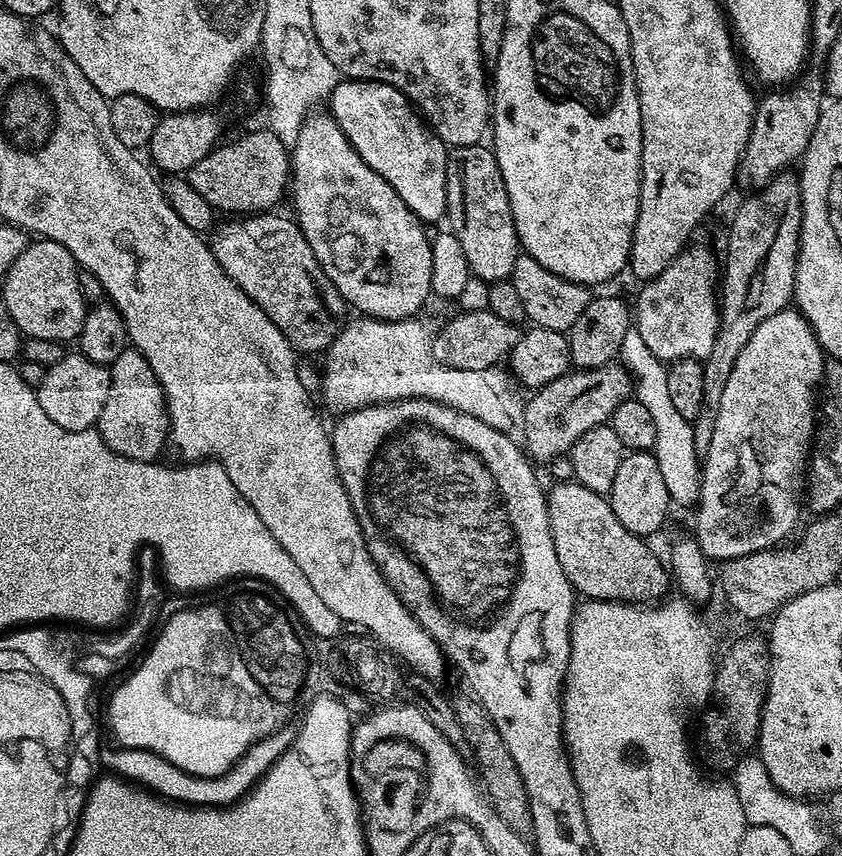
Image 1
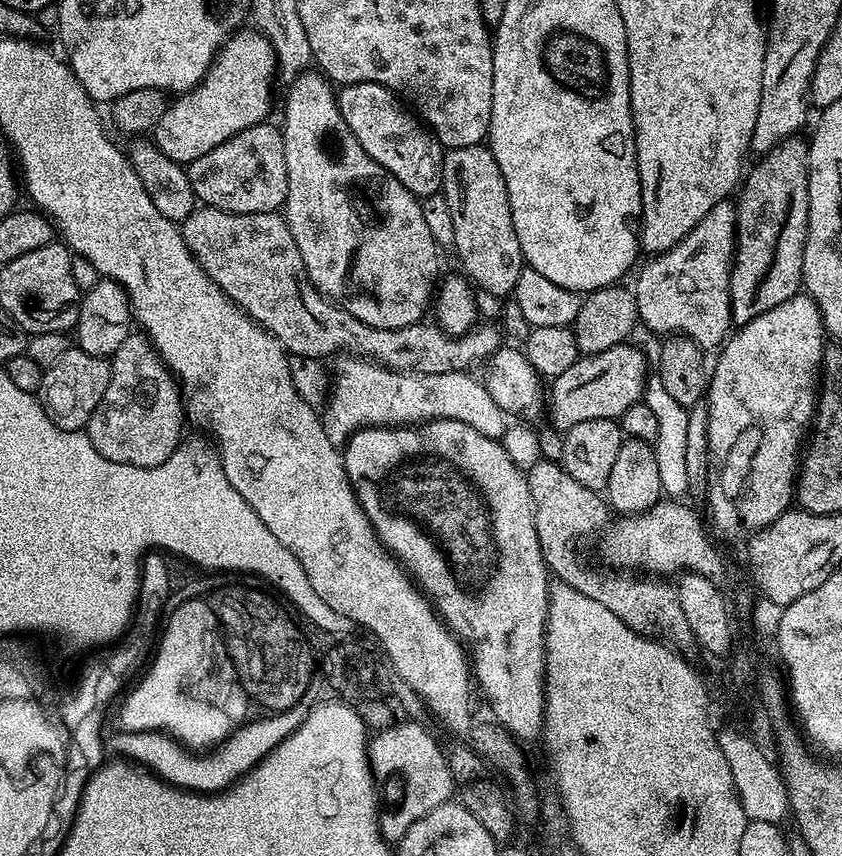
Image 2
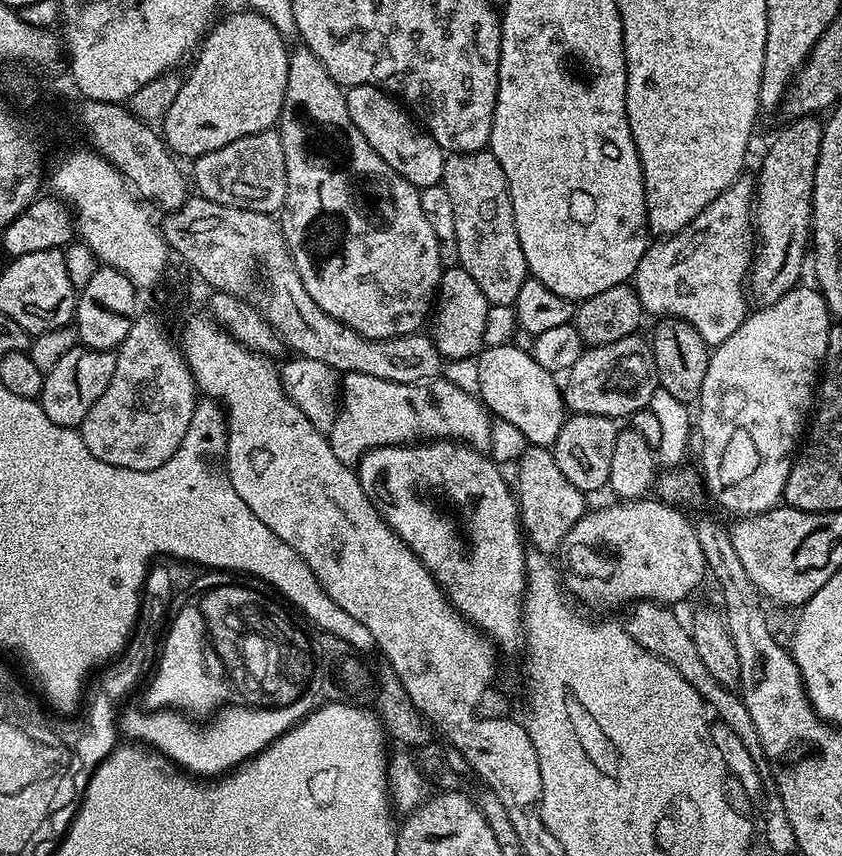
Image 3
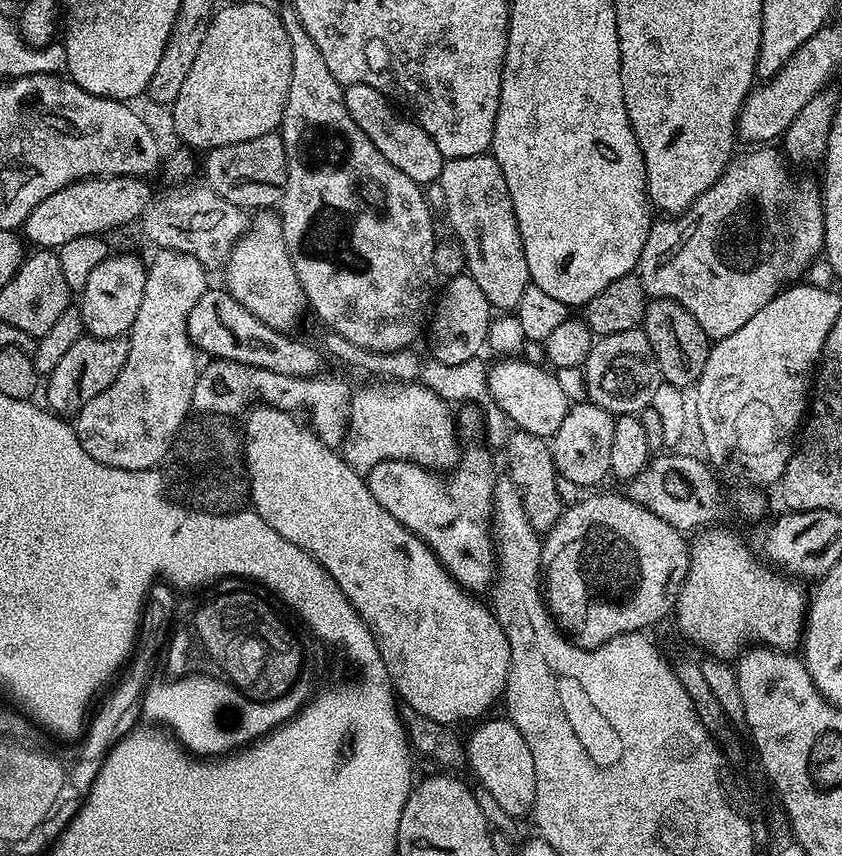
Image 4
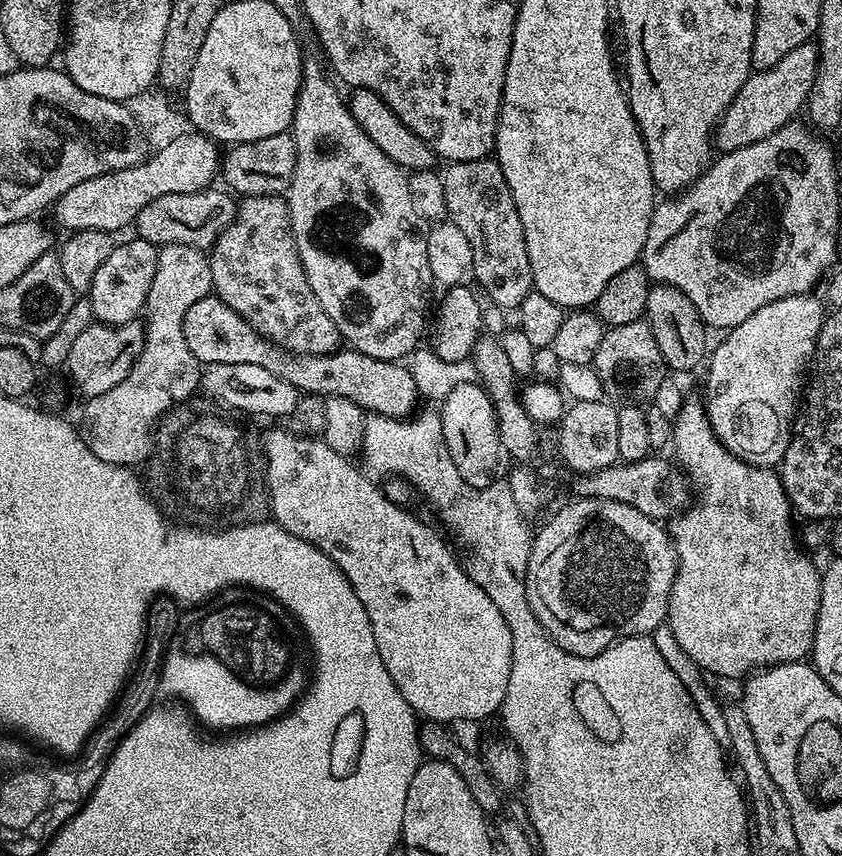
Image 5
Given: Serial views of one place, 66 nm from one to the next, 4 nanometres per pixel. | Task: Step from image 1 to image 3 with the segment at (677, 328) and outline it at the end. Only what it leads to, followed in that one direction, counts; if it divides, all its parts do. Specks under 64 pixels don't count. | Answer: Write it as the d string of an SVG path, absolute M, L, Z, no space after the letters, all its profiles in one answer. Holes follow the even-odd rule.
M741 178L734 181L726 190L722 190L722 194L718 194L718 198L714 198L714 202L710 202L710 206L706 206L706 210L702 210L702 214L698 214L698 218L694 218L694 222L690 222L682 230L678 230L672 236L666 236L649 243L648 249L642 254L642 262L638 262L638 270L634 277L634 287L640 299L640 304L649 317L663 318L666 316L677 316L679 320L690 322L690 326L694 326L694 330L698 330L698 334L702 334L702 338L710 346L726 342L726 338L730 338L730 334L734 334L734 330L738 330L738 326L742 326L744 317L747 316L750 311L750 301L746 295L744 283L750 271L750 261L754 255L753 207L753 181L751 179L747 180L747 178Z

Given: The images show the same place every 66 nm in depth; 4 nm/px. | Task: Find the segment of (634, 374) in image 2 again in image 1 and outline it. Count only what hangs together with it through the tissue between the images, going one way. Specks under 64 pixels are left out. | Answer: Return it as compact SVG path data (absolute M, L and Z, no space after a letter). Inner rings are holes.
M620 362L604 364L600 368L569 370L554 378L546 386L535 389L524 408L523 445L533 461L552 462L556 456L571 452L574 442L599 424L609 423L620 403L634 392L634 381L629 369Z

